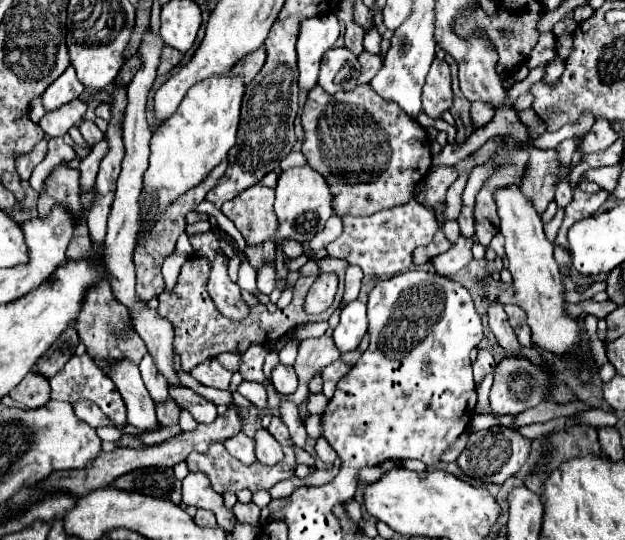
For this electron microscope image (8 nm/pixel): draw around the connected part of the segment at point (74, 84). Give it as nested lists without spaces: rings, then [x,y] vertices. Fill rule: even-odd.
[[[69,65],[67,71],[61,77],[57,77],[51,83],[51,87],[43,93],[45,111],[53,111],[71,99],[77,99],[83,93],[83,89],[85,89],[83,83],[75,77],[75,69],[71,69]]]

